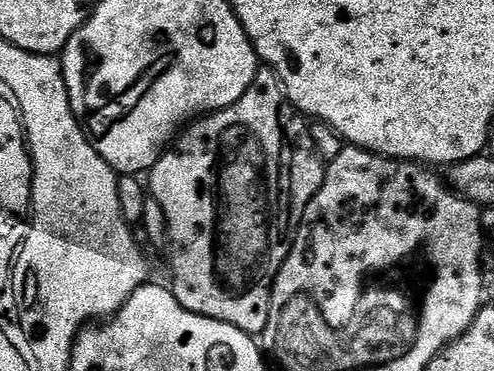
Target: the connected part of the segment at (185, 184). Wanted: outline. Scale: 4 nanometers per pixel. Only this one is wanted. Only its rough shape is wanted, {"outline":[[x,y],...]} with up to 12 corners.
{"outline":[[263,66],[152,166],[169,287],[265,330],[325,164]]}

